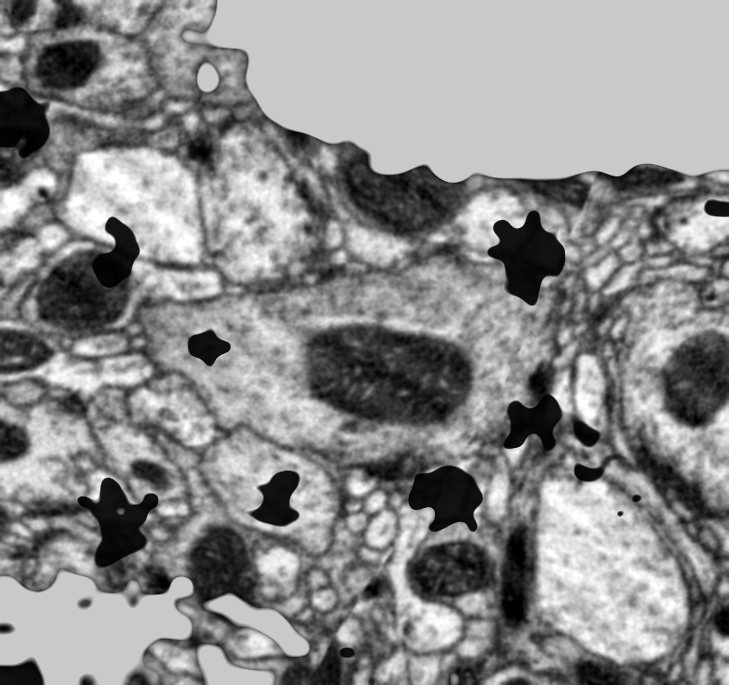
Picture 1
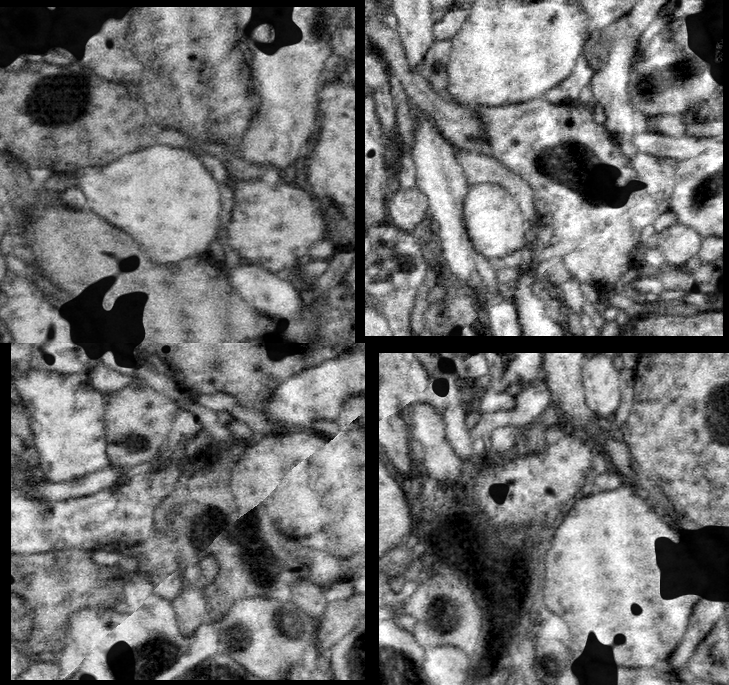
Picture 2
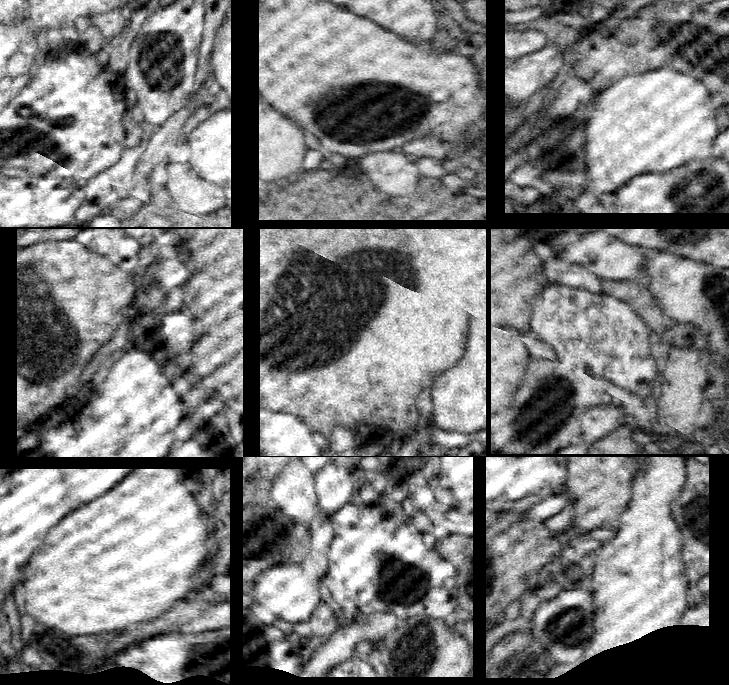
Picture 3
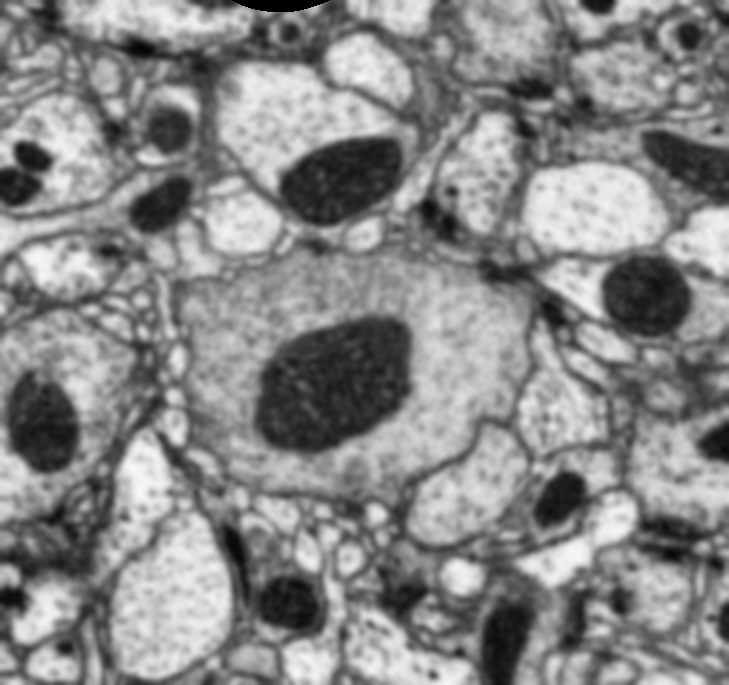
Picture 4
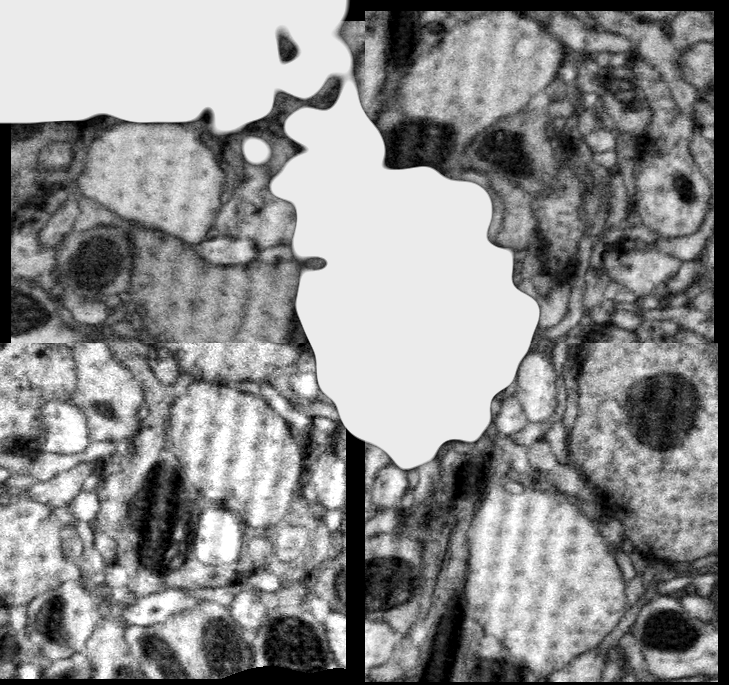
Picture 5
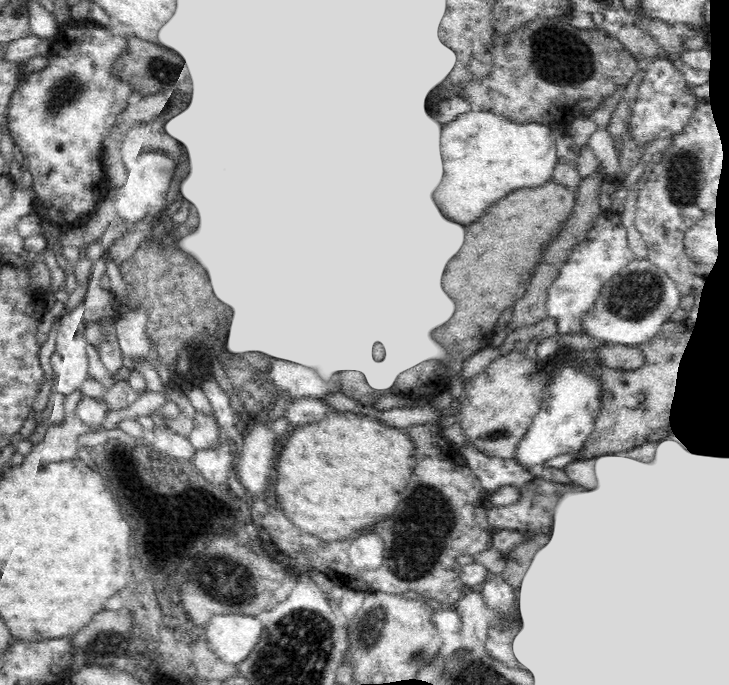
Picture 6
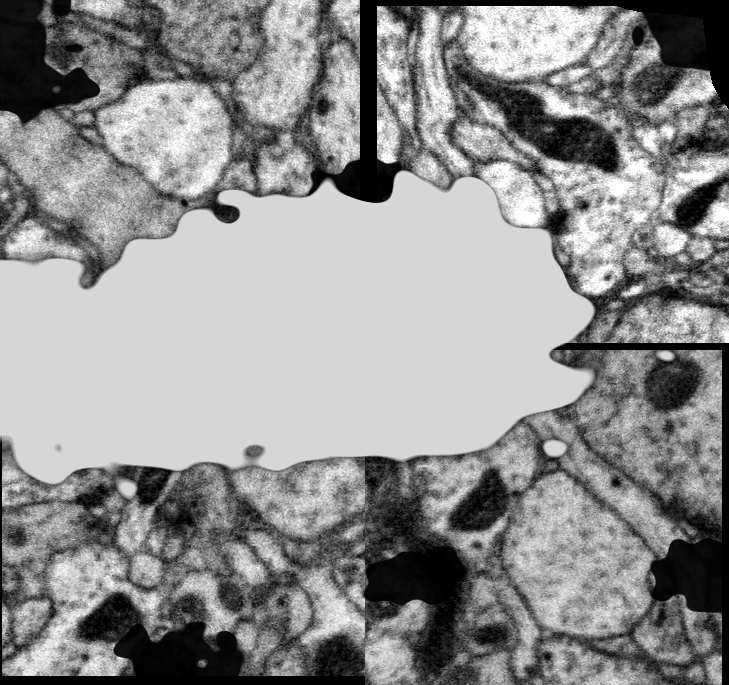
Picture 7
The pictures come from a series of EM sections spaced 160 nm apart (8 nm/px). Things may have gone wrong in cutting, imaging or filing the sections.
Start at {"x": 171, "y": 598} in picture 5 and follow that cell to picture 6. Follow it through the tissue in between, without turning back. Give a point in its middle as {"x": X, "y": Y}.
{"x": 447, "y": 621}

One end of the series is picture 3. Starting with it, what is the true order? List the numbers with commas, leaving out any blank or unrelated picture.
3, 4, 1, 5, 6, 2, 7

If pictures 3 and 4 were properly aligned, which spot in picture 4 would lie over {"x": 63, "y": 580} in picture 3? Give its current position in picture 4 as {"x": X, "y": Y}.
{"x": 144, "y": 632}

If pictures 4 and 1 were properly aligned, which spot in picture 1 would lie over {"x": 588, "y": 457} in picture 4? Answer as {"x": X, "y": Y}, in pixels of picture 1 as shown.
{"x": 130, "y": 446}

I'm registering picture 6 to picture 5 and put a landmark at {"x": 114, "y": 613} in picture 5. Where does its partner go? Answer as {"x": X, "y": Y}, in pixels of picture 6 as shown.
{"x": 463, "y": 620}

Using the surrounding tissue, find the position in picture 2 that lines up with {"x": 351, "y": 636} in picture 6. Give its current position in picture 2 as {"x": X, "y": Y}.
{"x": 323, "y": 652}

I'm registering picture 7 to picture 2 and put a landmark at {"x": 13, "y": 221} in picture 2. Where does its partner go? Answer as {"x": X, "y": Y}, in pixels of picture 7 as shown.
{"x": 22, "y": 158}

